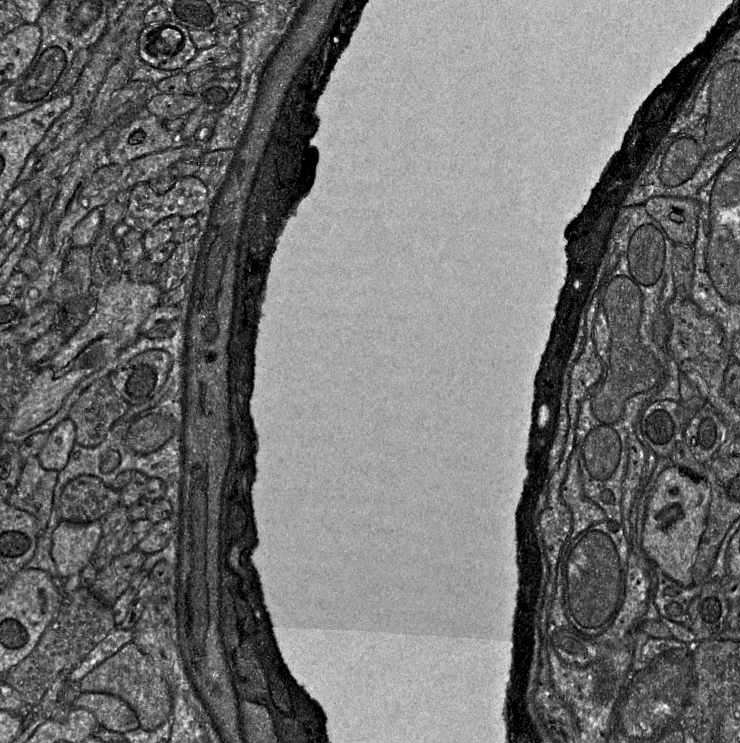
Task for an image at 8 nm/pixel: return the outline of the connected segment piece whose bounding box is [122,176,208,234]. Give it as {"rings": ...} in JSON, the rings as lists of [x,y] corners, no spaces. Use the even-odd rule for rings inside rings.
{"rings":[[[195,176],[182,177],[165,193],[157,193],[148,183],[140,183],[129,190],[129,203],[123,223],[143,234],[159,221],[170,216],[187,218],[198,214],[205,206],[207,187]]]}

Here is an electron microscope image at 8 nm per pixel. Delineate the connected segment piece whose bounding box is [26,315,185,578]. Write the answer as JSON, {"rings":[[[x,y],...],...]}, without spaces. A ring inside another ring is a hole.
{"rings":[[[181,315],[169,323],[173,334],[162,339],[150,339],[140,335],[136,341],[125,347],[121,352],[104,367],[114,370],[126,364],[138,354],[148,350],[163,350],[171,357],[171,368],[162,388],[148,401],[129,405],[127,411],[111,427],[105,439],[95,447],[85,447],[74,444],[66,466],[59,471],[57,483],[54,488],[53,506],[46,528],[40,533],[34,556],[26,567],[47,571],[53,577],[59,577],[55,563],[51,557],[53,532],[62,521],[60,517],[60,496],[72,479],[81,475],[90,475],[99,478],[105,485],[112,486],[116,477],[124,471],[137,471],[149,478],[159,478],[165,484],[164,497],[170,502],[172,512],[168,519],[174,523],[174,533],[167,545],[160,551],[148,554],[142,566],[142,571],[150,572],[156,563],[164,561],[169,566],[169,578],[176,576],[178,565],[179,541],[179,515],[181,507],[181,484],[183,477],[183,433],[185,414],[185,370],[181,364],[183,352],[183,331]],[[108,452],[117,452],[120,462],[109,473],[104,473],[101,468],[103,457]]]}

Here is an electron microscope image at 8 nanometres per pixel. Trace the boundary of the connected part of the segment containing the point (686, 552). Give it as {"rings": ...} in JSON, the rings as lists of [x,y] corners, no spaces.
{"rings":[[[671,465],[657,477],[646,505],[642,549],[657,568],[683,587],[693,584],[693,564],[706,529],[710,500],[705,478],[696,478]]]}

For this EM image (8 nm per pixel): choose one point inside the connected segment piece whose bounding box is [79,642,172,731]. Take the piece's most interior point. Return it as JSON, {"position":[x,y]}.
{"position":[129,674]}

